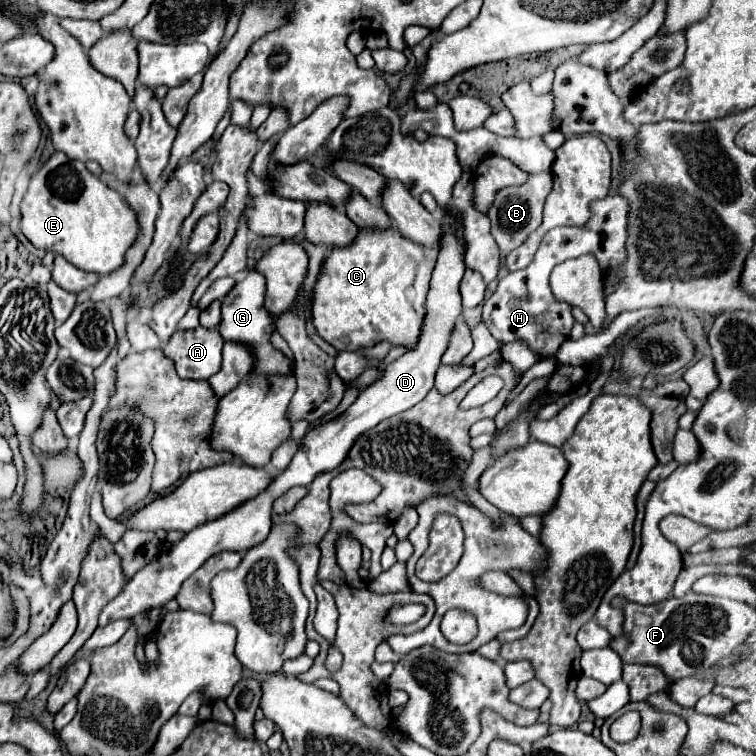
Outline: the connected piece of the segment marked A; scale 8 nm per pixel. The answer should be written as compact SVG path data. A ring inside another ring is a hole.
M196 327L190 331L176 331L164 347L176 363L176 373L182 379L208 379L220 369L222 345L216 329Z

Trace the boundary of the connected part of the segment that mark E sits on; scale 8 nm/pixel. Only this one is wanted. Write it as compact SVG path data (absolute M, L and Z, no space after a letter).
M60 151L32 175L20 213L22 233L36 249L62 255L78 269L98 275L106 275L124 263L124 253L138 233L136 215L122 203L120 195L92 175L82 161L68 159Z

